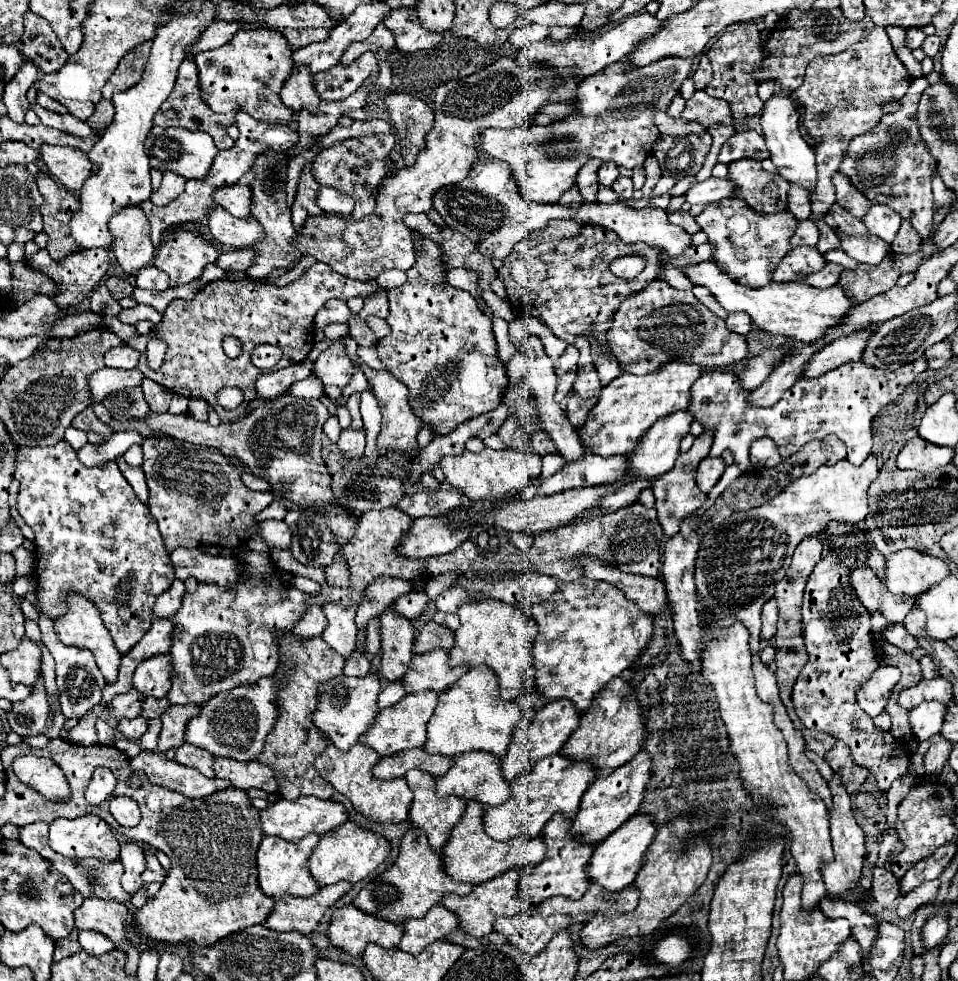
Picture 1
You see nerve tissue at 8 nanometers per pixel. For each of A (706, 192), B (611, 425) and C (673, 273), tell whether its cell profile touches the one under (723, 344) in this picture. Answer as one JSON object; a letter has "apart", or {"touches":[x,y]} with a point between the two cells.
{"A":"apart","B":{"touches":[665,364]},"C":{"touches":[672,286]}}

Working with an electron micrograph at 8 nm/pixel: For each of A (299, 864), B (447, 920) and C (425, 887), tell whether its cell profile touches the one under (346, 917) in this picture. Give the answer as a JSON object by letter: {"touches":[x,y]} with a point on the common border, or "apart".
{"A":"apart","B":{"touches":[401,937]},"C":{"touches":[375,916]}}

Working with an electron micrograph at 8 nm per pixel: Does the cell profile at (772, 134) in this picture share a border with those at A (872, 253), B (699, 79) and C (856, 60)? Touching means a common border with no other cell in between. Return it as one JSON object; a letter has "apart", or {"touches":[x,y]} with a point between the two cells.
{"A":"apart","B":"apart","C":{"touches":[797,102]}}

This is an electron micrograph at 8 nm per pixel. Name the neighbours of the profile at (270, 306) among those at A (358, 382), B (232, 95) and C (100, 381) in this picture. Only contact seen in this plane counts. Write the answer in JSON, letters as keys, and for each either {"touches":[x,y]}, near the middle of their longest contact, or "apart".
{"A":"apart","B":"apart","C":{"touches":[141,372]}}

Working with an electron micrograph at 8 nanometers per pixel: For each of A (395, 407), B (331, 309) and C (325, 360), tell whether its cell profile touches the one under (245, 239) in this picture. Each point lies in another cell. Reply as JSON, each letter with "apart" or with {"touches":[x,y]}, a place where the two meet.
{"A":"apart","B":"apart","C":"apart"}

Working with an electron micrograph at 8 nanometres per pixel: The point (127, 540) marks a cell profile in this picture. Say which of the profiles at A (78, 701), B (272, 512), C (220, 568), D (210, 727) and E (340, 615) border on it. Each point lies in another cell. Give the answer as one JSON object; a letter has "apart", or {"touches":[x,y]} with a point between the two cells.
{"A":{"touches":[41,607]},"B":"apart","C":{"touches":[173,565]},"D":"apart","E":"apart"}

